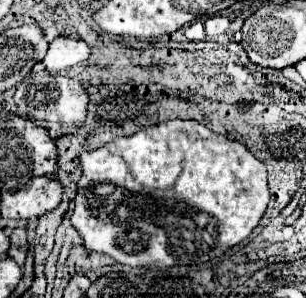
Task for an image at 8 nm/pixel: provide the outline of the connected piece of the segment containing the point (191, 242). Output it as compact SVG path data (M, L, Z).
M171 119L171 121L159 123L159 125L145 127L145 129L137 131L137 133L129 135L129 137L119 137L119 139L115 139L115 141L99 147L99 149L81 153L79 155L79 165L83 169L83 175L81 175L81 179L77 183L75 211L71 215L71 225L83 237L83 247L87 251L107 253L117 263L123 263L123 265L129 265L129 267L167 269L167 267L175 267L175 265L201 265L201 263L207 263L213 257L225 253L225 249L229 249L229 247L241 243L245 237L249 237L249 233L257 227L257 223L263 217L263 213L267 209L267 203L269 203L267 169L265 169L265 165L253 153L249 153L241 143L213 133L203 123L193 121L193 119L189 119L189 121Z

